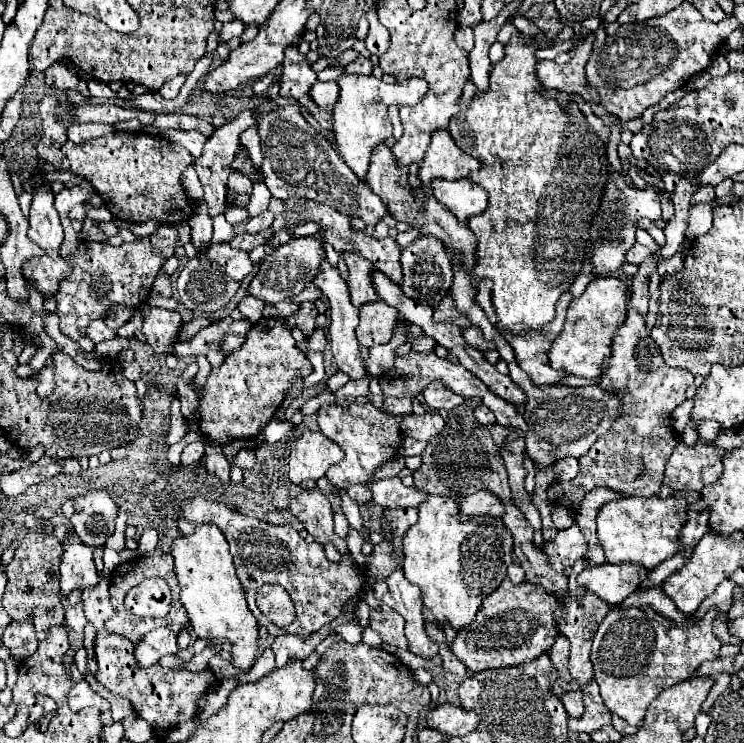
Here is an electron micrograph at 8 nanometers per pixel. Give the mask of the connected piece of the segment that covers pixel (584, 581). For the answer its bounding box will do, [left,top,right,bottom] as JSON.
[579,562,649,606]

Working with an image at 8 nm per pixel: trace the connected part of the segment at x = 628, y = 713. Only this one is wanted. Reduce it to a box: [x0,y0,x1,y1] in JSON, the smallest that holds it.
[591,608,721,726]

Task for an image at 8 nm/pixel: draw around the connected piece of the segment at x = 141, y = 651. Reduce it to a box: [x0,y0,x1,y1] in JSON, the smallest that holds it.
[135,628,177,666]

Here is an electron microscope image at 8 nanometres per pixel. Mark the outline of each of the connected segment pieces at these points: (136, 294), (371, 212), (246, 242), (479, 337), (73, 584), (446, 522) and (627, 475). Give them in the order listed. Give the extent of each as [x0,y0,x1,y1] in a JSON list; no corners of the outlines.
[[57,224,179,340],[255,104,385,226],[229,228,271,252],[463,326,495,352],[61,530,99,594],[403,496,513,630],[547,308,693,514]]

